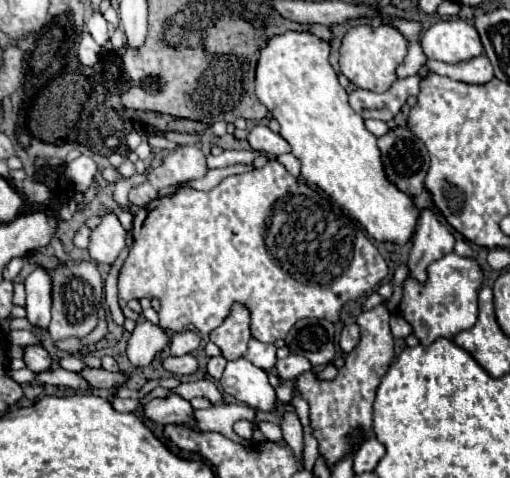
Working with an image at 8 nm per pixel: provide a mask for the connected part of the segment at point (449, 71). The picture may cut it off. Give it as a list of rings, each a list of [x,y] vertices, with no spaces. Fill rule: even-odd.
[[[478,55],[468,61],[460,61],[460,63],[442,63],[442,61],[428,59],[426,67],[438,75],[446,75],[450,79],[456,79],[462,83],[472,83],[472,85],[486,83],[494,77],[490,59],[486,55]]]

